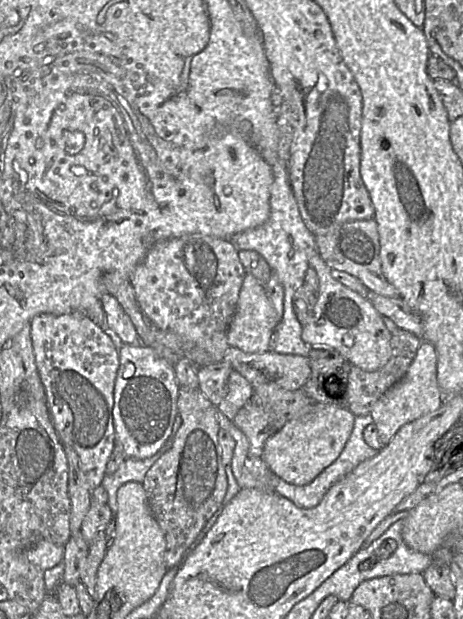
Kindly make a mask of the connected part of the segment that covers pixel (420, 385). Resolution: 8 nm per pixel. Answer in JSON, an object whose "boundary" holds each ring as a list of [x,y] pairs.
{"boundary":[[[423,341],[405,376],[379,398],[370,413],[382,445],[386,446],[402,426],[437,410],[443,402],[437,381],[437,351],[433,344]]]}

